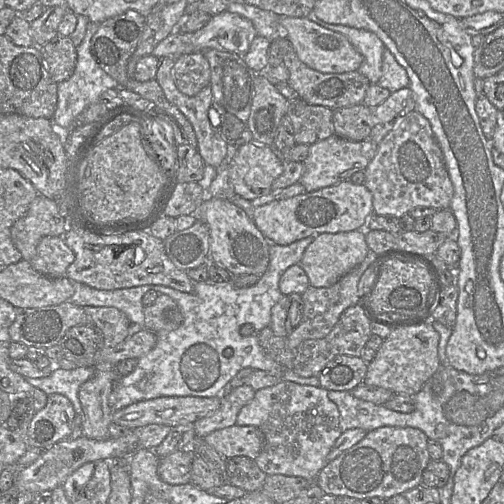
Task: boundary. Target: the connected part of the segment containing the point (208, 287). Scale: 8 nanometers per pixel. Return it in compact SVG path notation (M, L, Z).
M308 236L289 245L269 242L268 267L259 280L249 287L238 288L231 282L193 282L193 290L184 293L170 287L152 285L151 290L168 295L178 304L182 323L174 330L155 333L153 349L138 359L133 372L122 376L110 394L109 404L113 411L159 397L221 397L229 388L231 379L245 368L262 370L300 385L320 387L318 377L298 376L266 356L257 335L242 336L239 332L245 324L251 324L256 332L270 326L271 309L282 297L280 277L288 267L299 264L313 239L314 236Z

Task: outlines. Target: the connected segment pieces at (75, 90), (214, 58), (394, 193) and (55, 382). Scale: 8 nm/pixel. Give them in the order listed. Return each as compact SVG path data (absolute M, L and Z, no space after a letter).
M89 22L83 41L77 49L77 60L73 74L58 83L57 88L57 106L51 118L60 132L69 132L75 125L77 116L89 105L100 102L101 95L109 89L118 89L119 84L110 75L108 75L99 65L91 50L91 40L97 32L101 22Z
M207 49L203 52L208 60L211 76L212 106L220 115L219 131L231 149L252 141L247 122L254 97L256 72L245 63L243 57L228 51Z
M410 112L378 144L377 152L364 169L364 185L373 196L373 213L400 218L417 207L450 210L454 187L449 177L443 153L438 145L431 124L421 113Z
M80 366L75 369L54 367L50 375L42 378L25 378L32 386L44 391L47 395L62 394L72 403L77 415L77 433L80 434L82 423L82 406L78 397L80 386L92 378L96 372L93 366Z

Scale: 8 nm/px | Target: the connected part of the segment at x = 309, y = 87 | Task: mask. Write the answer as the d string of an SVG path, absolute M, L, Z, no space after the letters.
M279 37L283 55L283 65L289 70L287 84L297 97L310 105L320 105L332 110L362 104L371 82L359 71L346 73L321 73L304 64L297 56L291 42L286 37Z

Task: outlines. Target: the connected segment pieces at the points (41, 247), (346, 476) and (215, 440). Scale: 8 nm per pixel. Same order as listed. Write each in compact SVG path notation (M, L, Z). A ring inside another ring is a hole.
M62 236L43 237L37 245L36 255L30 261L40 274L50 278L67 277L67 268L75 255Z
M383 426L374 429L356 445L328 461L315 483L326 494L358 500L369 497L388 499L403 494L422 483L422 473L431 460L427 441L426 434L413 427Z
M236 424L216 430L204 440L226 459L244 456L255 460L264 446L264 435L259 428Z

